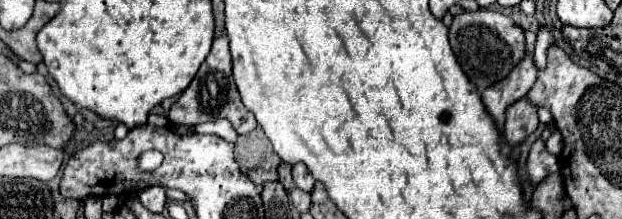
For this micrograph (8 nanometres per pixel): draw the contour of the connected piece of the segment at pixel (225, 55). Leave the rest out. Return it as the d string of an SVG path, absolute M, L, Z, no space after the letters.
M221 34L219 38L213 40L213 48L209 52L209 56L205 58L205 62L201 64L197 76L193 78L193 82L187 86L187 90L177 98L177 102L171 106L169 110L169 120L175 126L185 126L191 128L195 124L201 122L209 122L215 118L227 118L237 134L245 134L251 132L257 126L255 116L243 106L239 92L235 88L233 76L231 76L231 54L229 54L229 40L225 34Z

